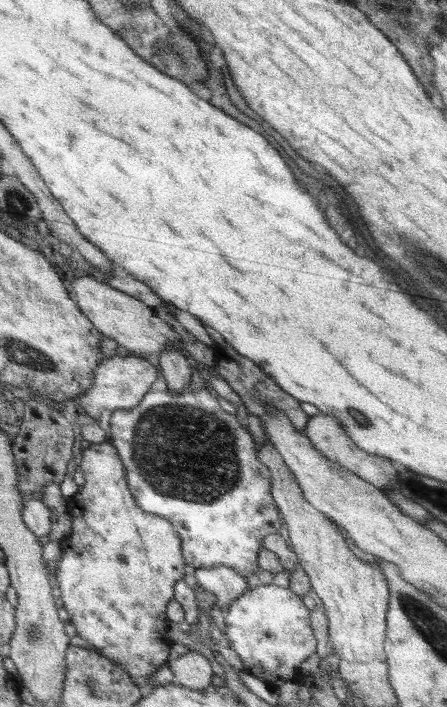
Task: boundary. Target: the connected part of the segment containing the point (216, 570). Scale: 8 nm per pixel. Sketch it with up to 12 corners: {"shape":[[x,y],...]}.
{"shape":[[223,564],[198,568],[199,586],[228,608],[248,590],[246,579]]}

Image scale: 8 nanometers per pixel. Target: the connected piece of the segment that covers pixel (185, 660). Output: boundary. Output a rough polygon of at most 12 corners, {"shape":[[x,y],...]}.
{"shape":[[189,651],[168,661],[173,684],[207,688],[215,676],[207,657]]}

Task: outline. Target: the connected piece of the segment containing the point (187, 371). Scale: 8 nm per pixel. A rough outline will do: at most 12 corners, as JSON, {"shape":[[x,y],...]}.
{"shape":[[180,347],[159,355],[167,392],[184,393],[192,376],[192,361]]}

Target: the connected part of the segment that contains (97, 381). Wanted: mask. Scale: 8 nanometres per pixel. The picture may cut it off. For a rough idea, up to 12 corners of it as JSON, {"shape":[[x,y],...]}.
{"shape":[[140,355],[104,359],[76,403],[104,431],[116,410],[151,391],[158,370]]}

